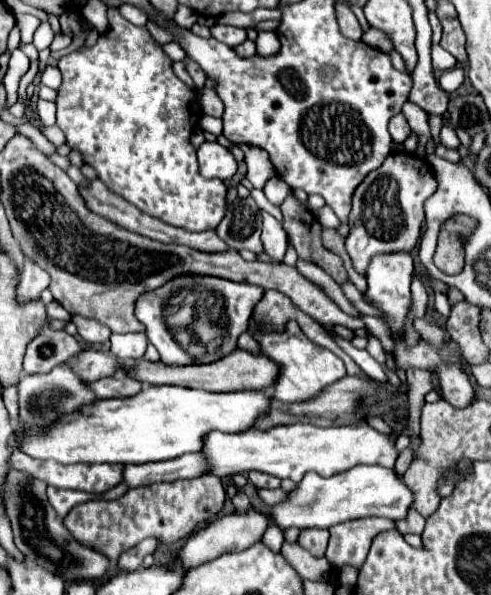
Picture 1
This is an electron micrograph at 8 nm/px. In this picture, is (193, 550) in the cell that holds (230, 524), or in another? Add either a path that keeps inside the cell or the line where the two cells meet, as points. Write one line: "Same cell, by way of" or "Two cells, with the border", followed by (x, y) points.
Same cell, by way of (214, 545)

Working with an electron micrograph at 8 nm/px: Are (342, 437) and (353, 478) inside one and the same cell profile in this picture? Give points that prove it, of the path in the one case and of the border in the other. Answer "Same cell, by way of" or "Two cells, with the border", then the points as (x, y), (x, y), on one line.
Two cells, with the border (311, 472), (317, 473), (322, 477), (331, 477), (336, 475), (336, 473), (342, 473), (342, 471), (347, 471), (361, 464), (376, 464), (392, 469)

